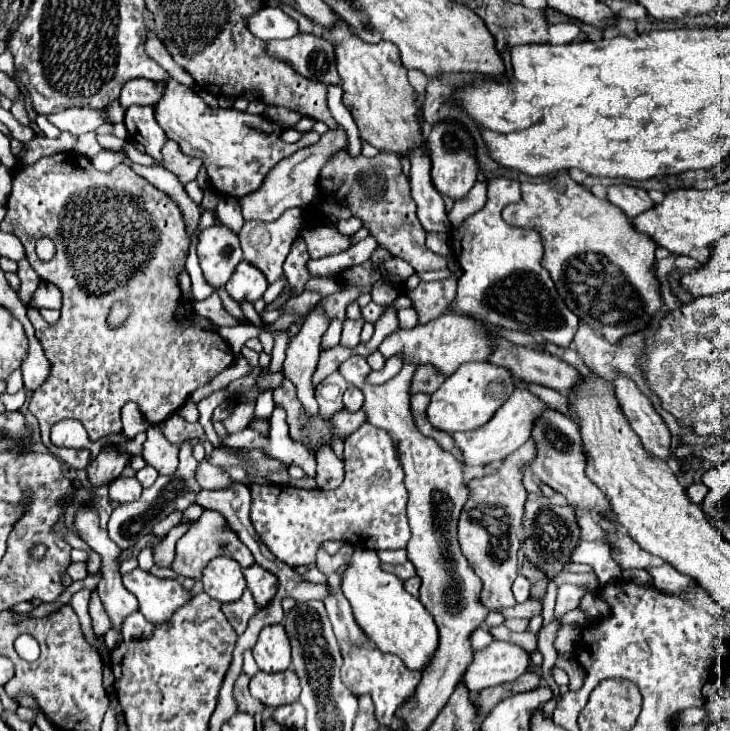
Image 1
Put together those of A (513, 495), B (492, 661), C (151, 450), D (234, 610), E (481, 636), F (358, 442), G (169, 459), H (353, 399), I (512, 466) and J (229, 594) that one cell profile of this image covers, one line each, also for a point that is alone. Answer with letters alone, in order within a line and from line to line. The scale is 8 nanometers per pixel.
A I
B
C G
D
E
F
H
J

